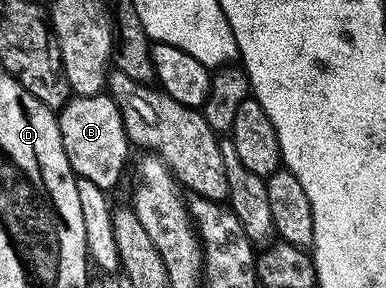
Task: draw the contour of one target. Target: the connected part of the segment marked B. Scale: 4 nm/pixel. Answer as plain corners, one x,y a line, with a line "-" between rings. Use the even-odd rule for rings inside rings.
110,93
93,96
72,96
57,111
59,131
65,148
65,156
76,178
90,180
97,188
111,192
119,182
123,169
127,166
129,143
123,117
118,104
111,99

